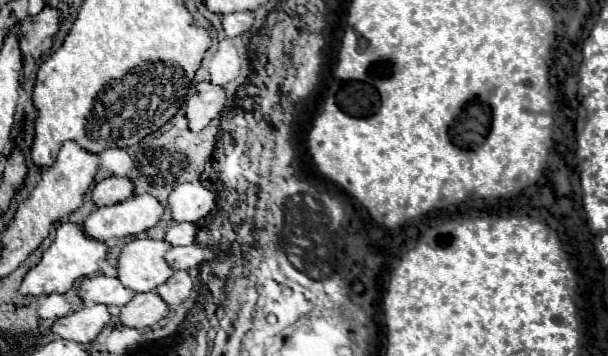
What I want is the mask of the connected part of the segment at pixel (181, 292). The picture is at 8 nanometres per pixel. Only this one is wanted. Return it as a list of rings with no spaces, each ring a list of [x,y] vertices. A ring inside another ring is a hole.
[[[179,270],[165,284],[161,284],[159,288],[155,288],[155,292],[163,298],[163,302],[167,306],[173,308],[173,306],[179,306],[181,302],[187,300],[191,288],[193,288],[193,280],[191,280],[189,272]]]

